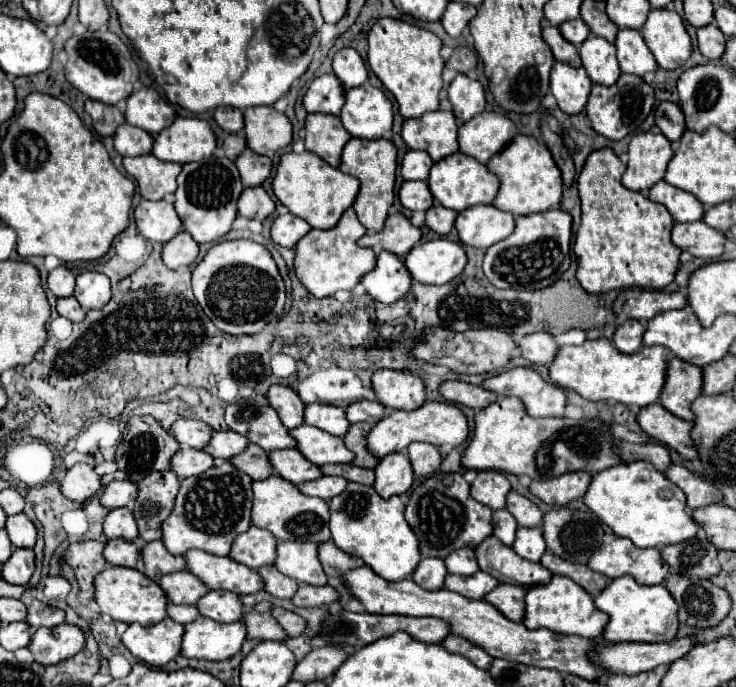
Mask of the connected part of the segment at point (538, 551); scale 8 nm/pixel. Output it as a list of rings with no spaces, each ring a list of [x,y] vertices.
[[[520,527],[518,533],[516,533],[516,541],[514,541],[512,549],[520,557],[538,563],[540,557],[544,555],[544,551],[546,551],[546,541],[542,537],[542,529],[540,527],[534,527],[534,529]]]

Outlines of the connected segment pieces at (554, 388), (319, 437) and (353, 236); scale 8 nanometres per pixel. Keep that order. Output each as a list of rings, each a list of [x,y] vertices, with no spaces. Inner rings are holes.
[[[514,367],[500,375],[488,377],[484,389],[524,401],[532,417],[562,417],[566,409],[566,393],[554,383],[546,383],[532,367]]]
[[[300,425],[290,431],[292,437],[298,441],[298,451],[304,453],[308,461],[314,465],[326,465],[326,463],[352,463],[354,453],[346,449],[344,441],[340,437],[334,437],[322,429],[316,429],[312,425]]]
[[[346,209],[342,219],[336,227],[330,231],[318,231],[312,229],[306,233],[294,247],[294,271],[300,283],[314,295],[314,297],[330,297],[338,289],[352,289],[364,273],[368,273],[374,267],[376,255],[372,249],[358,247],[356,241],[366,233],[366,227],[360,225],[354,209]]]

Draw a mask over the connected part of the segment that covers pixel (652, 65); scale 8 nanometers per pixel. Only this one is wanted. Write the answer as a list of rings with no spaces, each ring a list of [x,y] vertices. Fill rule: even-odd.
[[[620,29],[616,37],[616,53],[622,73],[642,77],[646,71],[654,71],[658,67],[654,55],[646,47],[640,31],[636,29]]]

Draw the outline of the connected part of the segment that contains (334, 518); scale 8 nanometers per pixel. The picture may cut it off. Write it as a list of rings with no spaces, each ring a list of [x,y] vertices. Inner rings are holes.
[[[350,483],[342,495],[330,499],[330,531],[336,547],[360,557],[386,581],[410,577],[410,573],[414,573],[414,565],[420,561],[418,539],[404,519],[404,503],[398,495],[382,499],[372,487]]]

